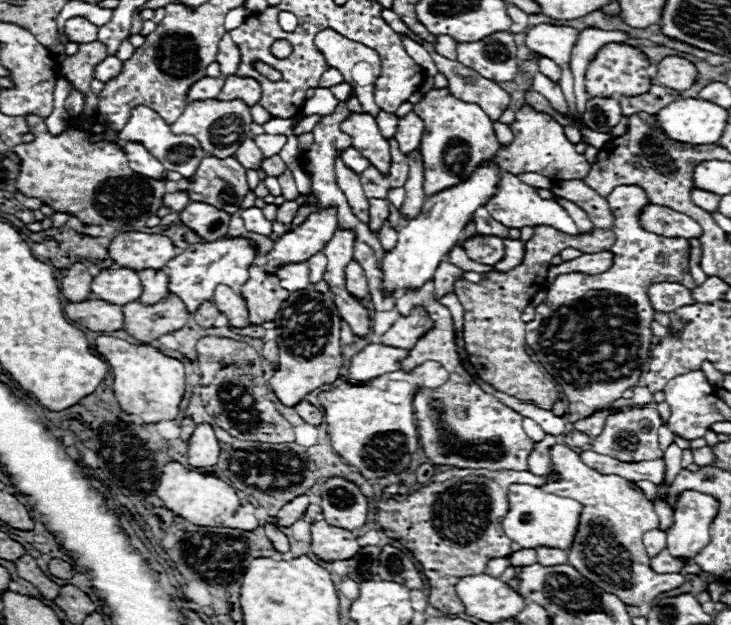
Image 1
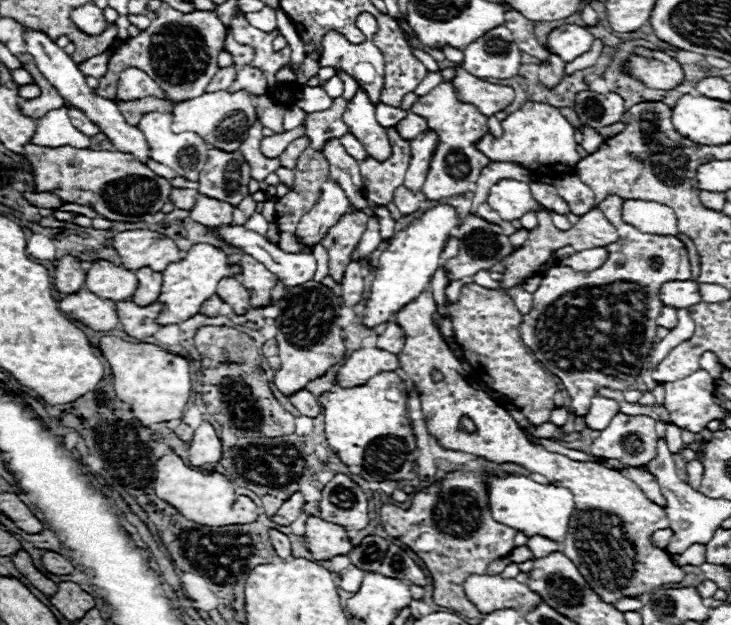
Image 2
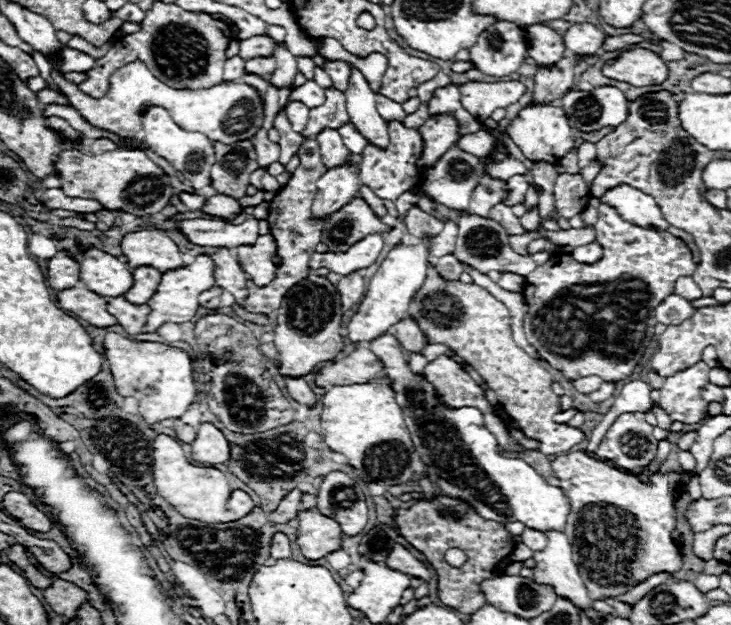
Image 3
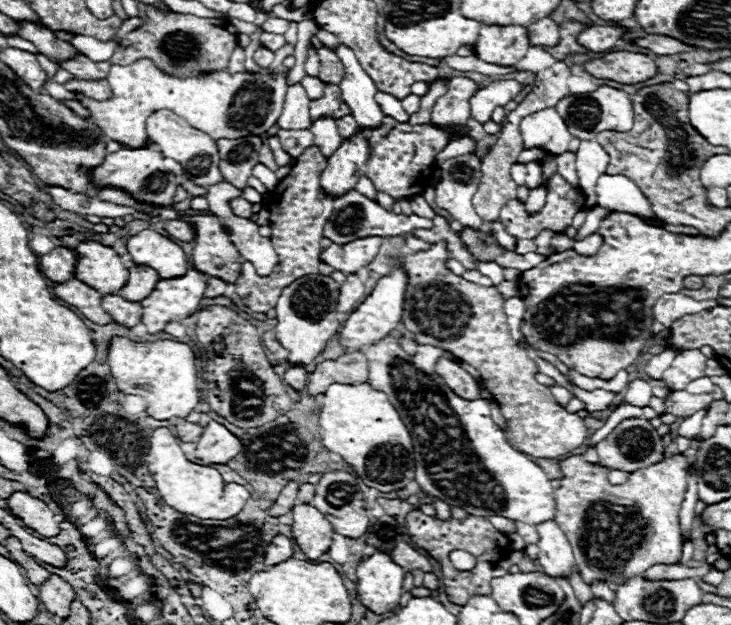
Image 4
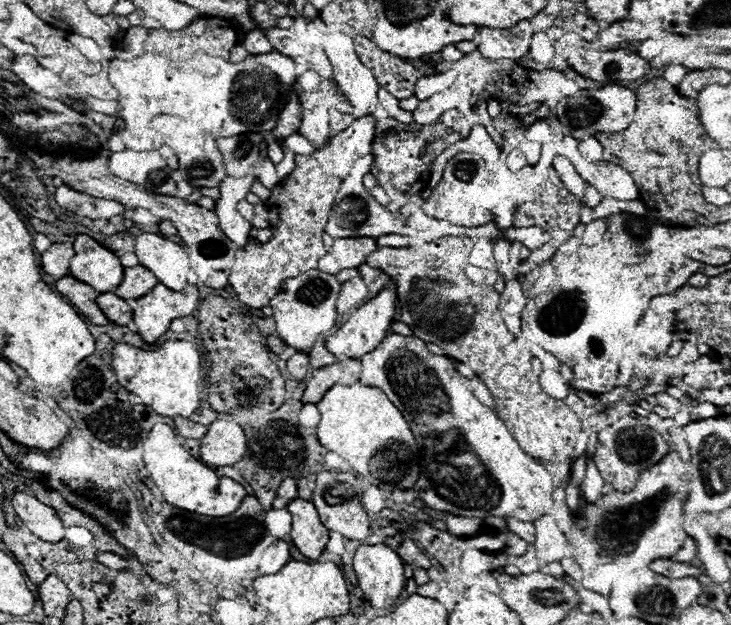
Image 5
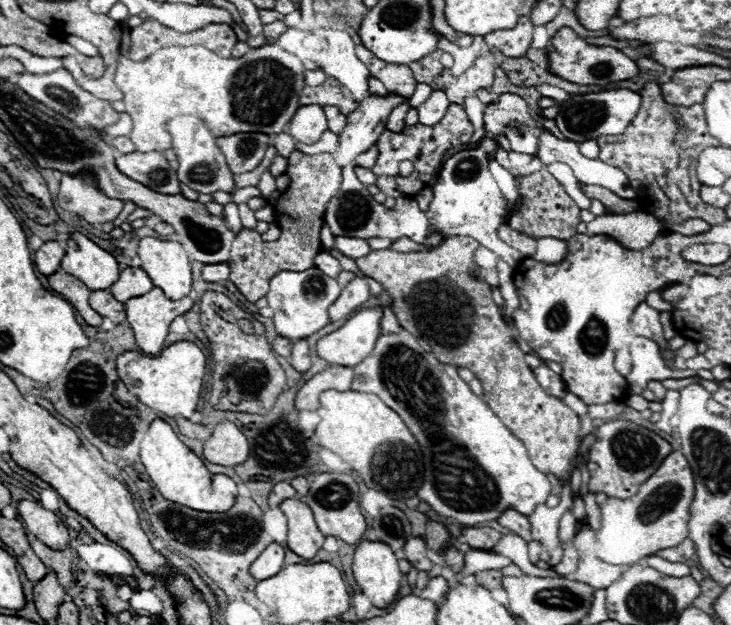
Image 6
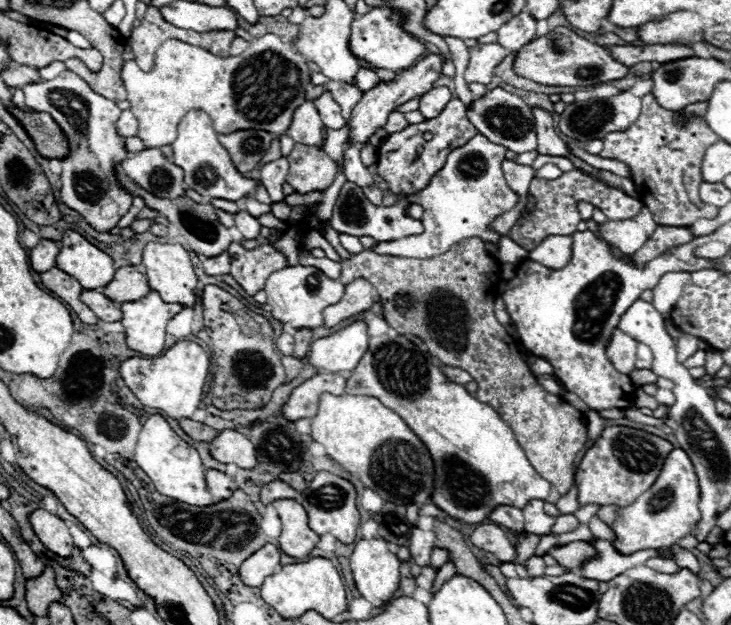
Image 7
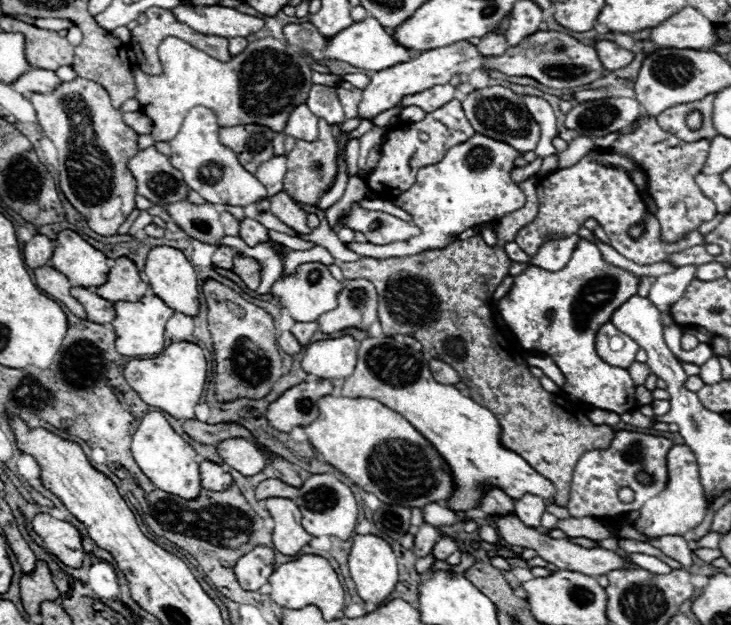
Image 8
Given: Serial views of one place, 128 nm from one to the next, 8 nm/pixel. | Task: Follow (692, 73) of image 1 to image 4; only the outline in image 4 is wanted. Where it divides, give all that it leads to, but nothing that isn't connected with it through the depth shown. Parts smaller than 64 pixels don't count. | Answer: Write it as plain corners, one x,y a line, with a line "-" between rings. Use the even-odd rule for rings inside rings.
610,52
602,58
592,58
584,68
596,78
608,78
622,84
638,84
656,74
656,64
650,56
638,52

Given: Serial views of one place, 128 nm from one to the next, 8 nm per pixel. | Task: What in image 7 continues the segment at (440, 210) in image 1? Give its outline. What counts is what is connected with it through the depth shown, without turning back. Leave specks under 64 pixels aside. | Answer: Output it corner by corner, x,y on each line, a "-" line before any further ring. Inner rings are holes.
362,320
336,334
314,340
308,362
320,372
352,372
368,350
368,332

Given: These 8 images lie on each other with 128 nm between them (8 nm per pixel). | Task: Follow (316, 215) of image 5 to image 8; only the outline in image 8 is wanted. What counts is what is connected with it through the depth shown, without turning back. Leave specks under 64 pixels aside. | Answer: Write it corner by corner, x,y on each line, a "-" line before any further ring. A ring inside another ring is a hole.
318,120
318,138
314,142
296,140
296,146
288,158
288,170
284,176
284,192
294,202
302,202
308,206
316,206
320,198
332,188
334,176
336,176
336,140
332,136
332,126
324,124
324,120
-
234,258
234,268
232,268
250,290
256,290
260,284
260,264
254,258

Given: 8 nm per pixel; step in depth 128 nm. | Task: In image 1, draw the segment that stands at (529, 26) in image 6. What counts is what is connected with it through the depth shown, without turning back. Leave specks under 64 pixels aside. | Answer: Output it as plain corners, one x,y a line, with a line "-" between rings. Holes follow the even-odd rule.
496,32
478,42
458,42
458,62
494,82
510,82
518,72
516,42
510,32

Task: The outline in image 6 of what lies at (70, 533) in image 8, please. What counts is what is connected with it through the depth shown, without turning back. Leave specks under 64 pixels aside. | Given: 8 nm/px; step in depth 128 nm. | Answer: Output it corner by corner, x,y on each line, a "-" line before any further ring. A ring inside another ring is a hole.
22,500
18,504
18,512
26,528
48,548
52,550
68,548
70,532
54,512
42,508
38,502
28,502
28,500

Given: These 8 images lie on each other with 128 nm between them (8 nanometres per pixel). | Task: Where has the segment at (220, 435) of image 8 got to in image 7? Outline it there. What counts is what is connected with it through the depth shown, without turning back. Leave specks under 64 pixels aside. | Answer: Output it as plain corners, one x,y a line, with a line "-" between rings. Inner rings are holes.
182,418
182,420
180,420
180,428
182,428
190,438
194,438
194,440
198,440
198,442
212,442
212,440
220,434
218,430
206,426
206,424
202,424
202,422
194,422
194,420
190,420
190,418

